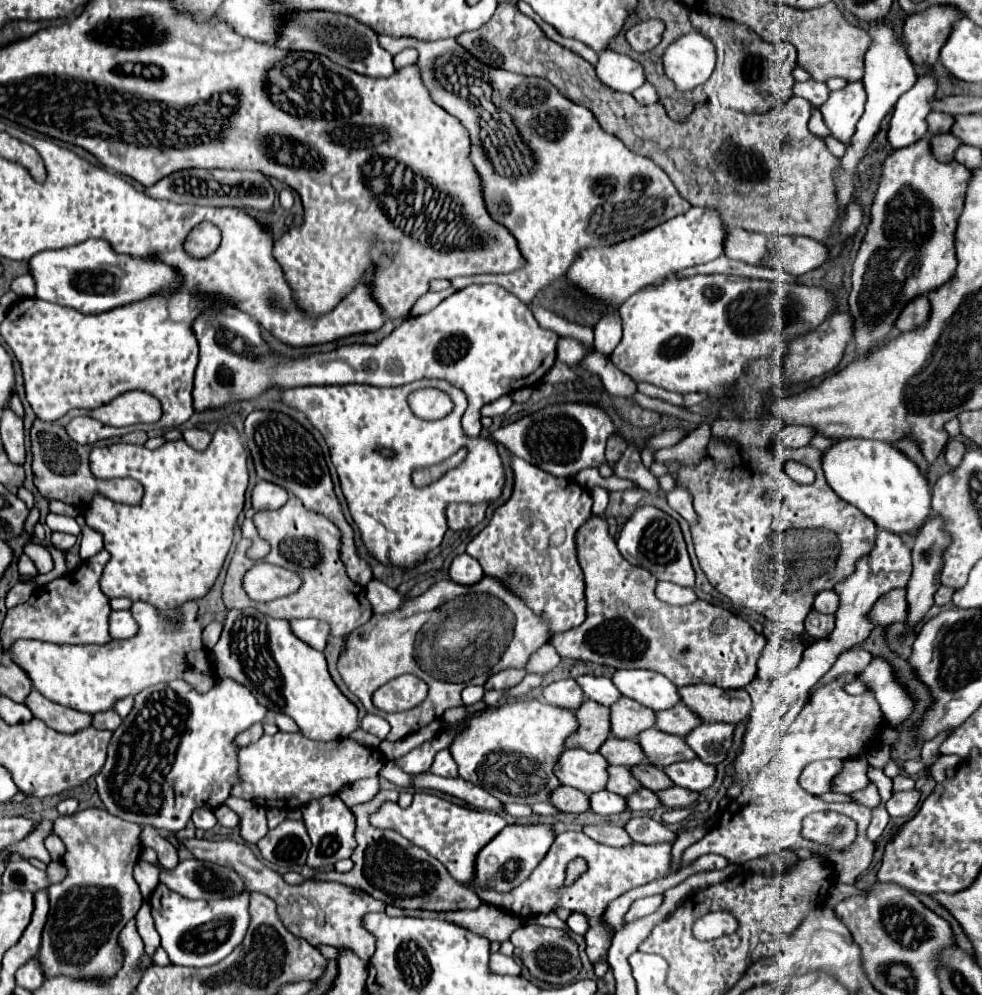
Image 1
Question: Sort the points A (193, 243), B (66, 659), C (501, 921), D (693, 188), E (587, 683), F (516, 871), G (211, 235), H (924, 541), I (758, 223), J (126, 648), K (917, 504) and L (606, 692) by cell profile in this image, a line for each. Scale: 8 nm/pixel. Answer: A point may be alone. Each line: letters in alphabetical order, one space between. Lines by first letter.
A G
B J
C
D I
E L
F
H
K

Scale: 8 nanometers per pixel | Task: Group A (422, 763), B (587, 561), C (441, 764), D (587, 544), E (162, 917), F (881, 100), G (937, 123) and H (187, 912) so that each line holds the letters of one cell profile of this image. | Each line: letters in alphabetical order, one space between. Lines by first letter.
A
B D
C
E H
F
G

